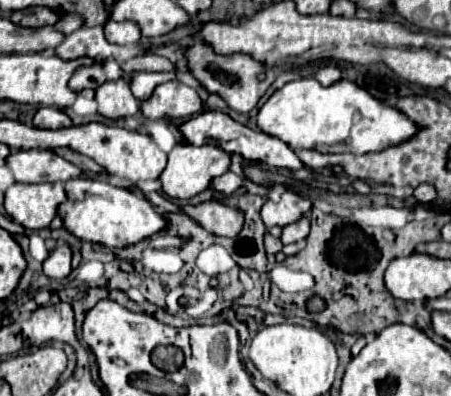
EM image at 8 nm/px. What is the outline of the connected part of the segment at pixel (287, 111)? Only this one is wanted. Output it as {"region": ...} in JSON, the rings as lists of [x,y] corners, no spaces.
{"region":[[[298,79],[292,83],[286,83],[282,89],[278,89],[260,109],[258,113],[258,127],[272,135],[282,139],[286,145],[290,145],[294,151],[302,149],[316,149],[320,153],[378,153],[384,151],[386,147],[400,145],[404,141],[410,141],[418,131],[420,125],[416,125],[408,115],[400,113],[400,109],[372,97],[366,89],[358,87],[356,83],[350,83],[346,79],[322,87],[316,79]]]}

